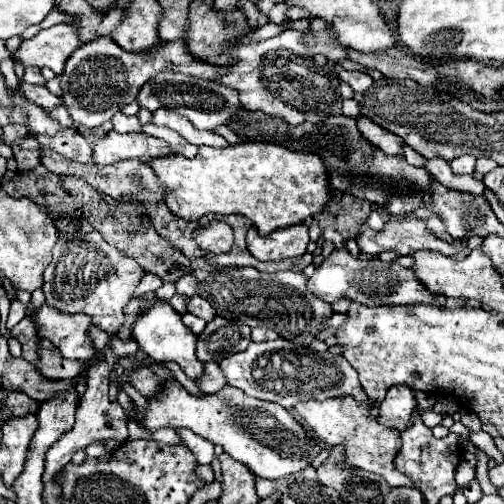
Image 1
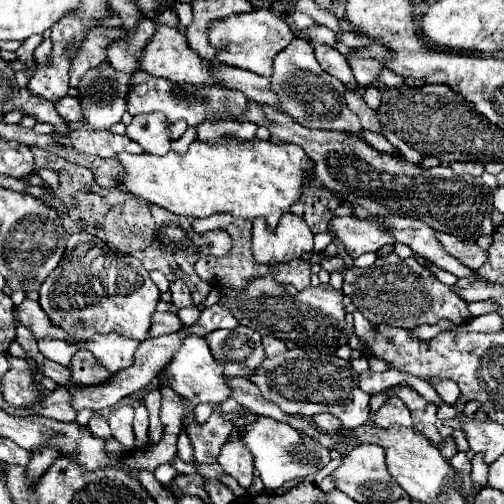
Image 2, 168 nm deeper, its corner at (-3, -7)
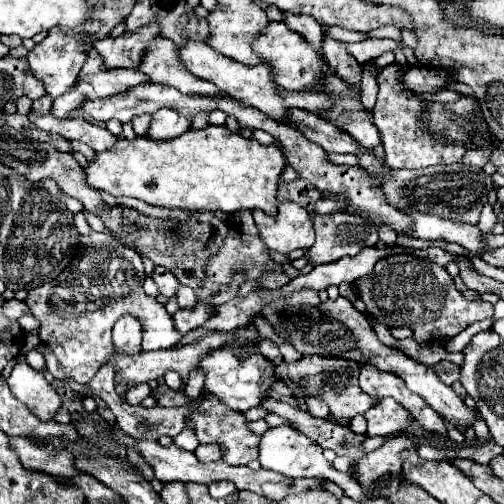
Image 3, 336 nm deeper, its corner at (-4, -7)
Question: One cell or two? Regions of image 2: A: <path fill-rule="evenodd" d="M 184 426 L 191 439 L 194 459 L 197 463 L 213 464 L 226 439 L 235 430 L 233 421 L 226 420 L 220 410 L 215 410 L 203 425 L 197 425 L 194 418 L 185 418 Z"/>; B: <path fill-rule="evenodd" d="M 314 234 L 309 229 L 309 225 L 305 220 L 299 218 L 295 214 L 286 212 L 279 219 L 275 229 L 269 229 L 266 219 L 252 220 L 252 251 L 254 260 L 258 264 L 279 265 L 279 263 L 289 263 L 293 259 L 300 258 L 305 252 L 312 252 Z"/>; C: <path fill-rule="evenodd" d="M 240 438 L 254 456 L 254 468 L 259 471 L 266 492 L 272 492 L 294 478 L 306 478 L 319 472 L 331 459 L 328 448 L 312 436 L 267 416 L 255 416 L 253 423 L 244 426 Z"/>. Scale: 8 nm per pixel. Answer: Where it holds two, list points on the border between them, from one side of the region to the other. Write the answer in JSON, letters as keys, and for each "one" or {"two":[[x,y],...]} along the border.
{"A":"one","B":"one","C":"one"}

